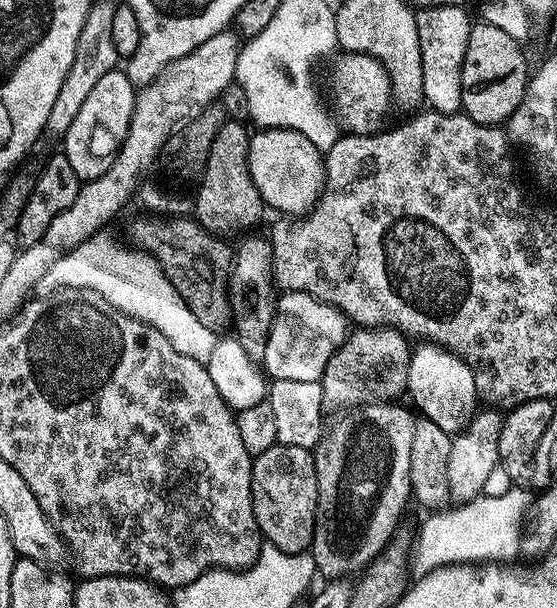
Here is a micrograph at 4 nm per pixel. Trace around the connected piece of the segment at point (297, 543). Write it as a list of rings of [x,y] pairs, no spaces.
[[[276,442],[251,462],[251,497],[253,498],[253,518],[257,518],[260,537],[285,554],[298,556],[306,553],[313,542],[315,515],[319,491],[317,490],[317,466],[312,449],[289,446]]]

